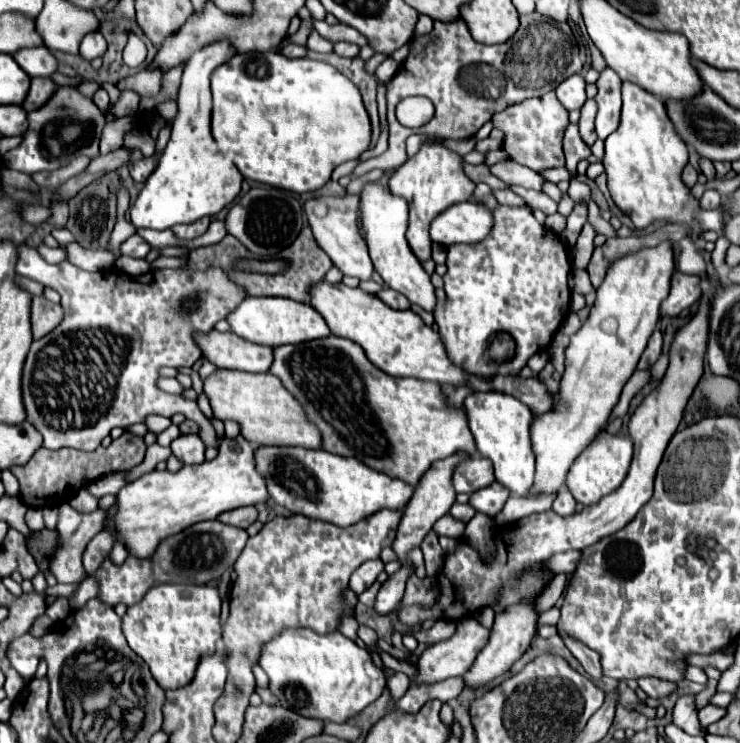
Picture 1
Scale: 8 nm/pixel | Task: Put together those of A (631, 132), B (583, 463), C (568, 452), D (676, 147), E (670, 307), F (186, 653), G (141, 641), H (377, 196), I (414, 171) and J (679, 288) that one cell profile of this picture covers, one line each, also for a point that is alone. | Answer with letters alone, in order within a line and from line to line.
A D
B
C
E J
F G
H
I

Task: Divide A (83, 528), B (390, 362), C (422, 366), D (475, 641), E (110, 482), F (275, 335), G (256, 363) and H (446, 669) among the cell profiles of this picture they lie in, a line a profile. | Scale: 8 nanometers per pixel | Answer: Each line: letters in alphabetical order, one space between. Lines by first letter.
A
B C
D H
E
F
G

